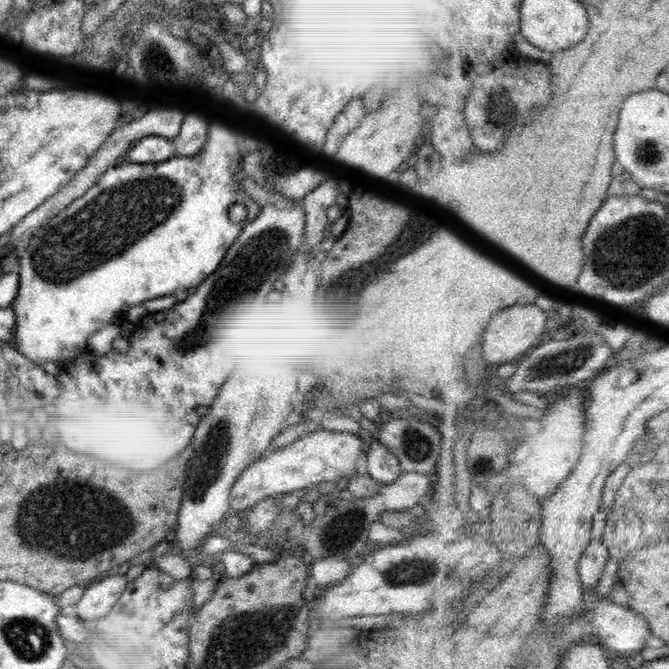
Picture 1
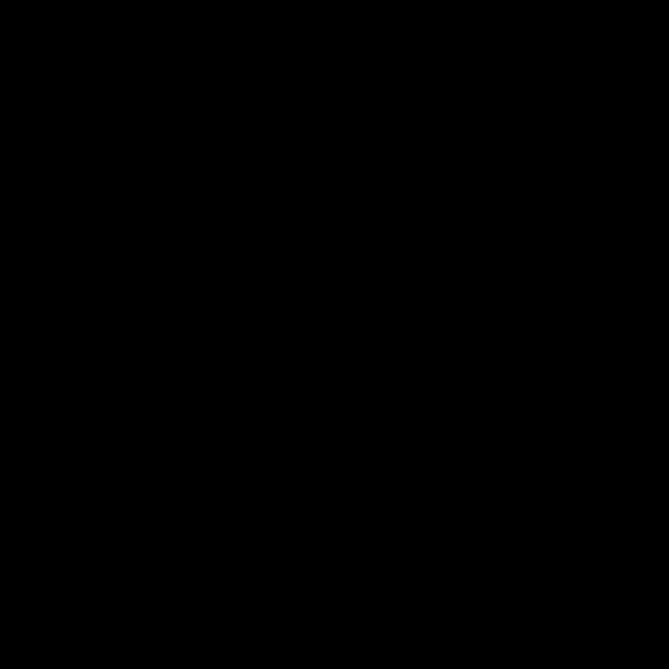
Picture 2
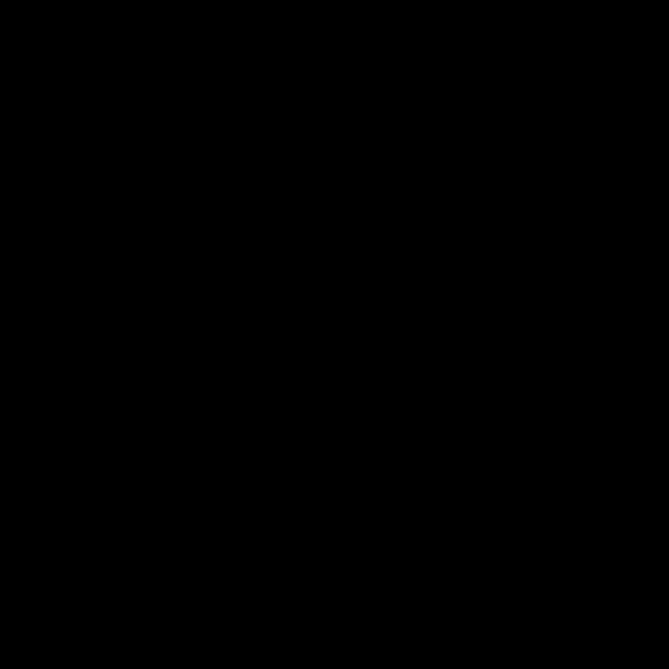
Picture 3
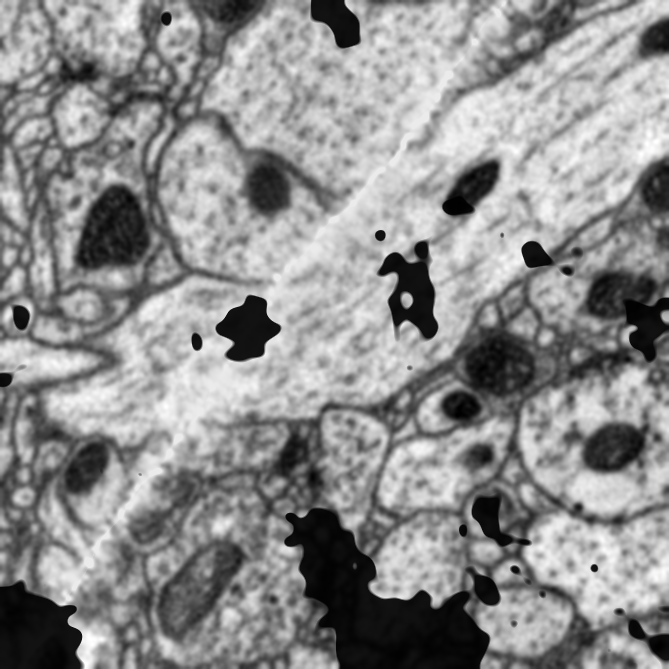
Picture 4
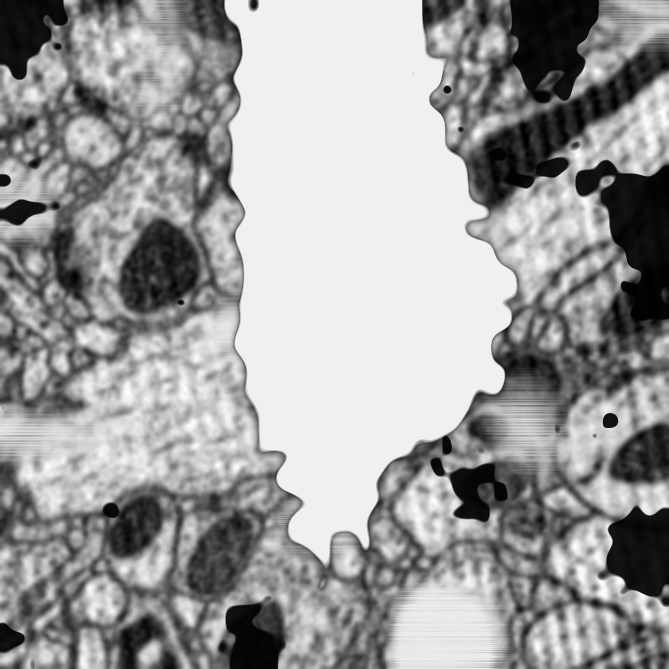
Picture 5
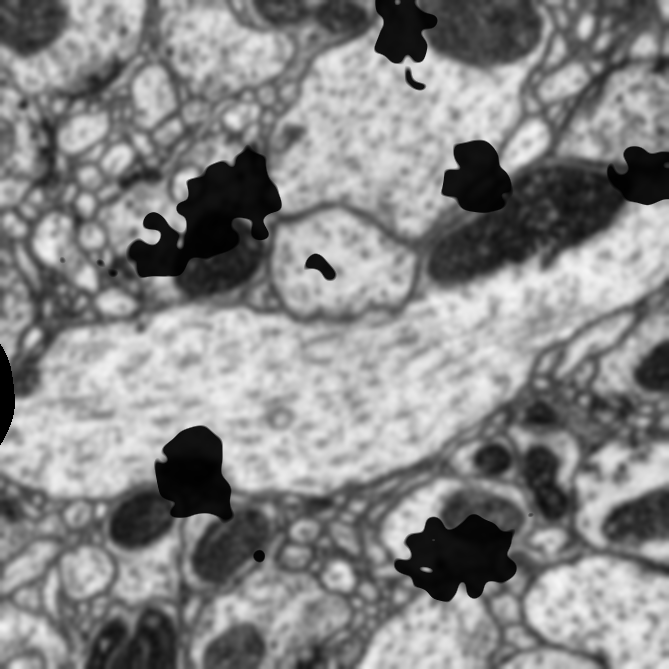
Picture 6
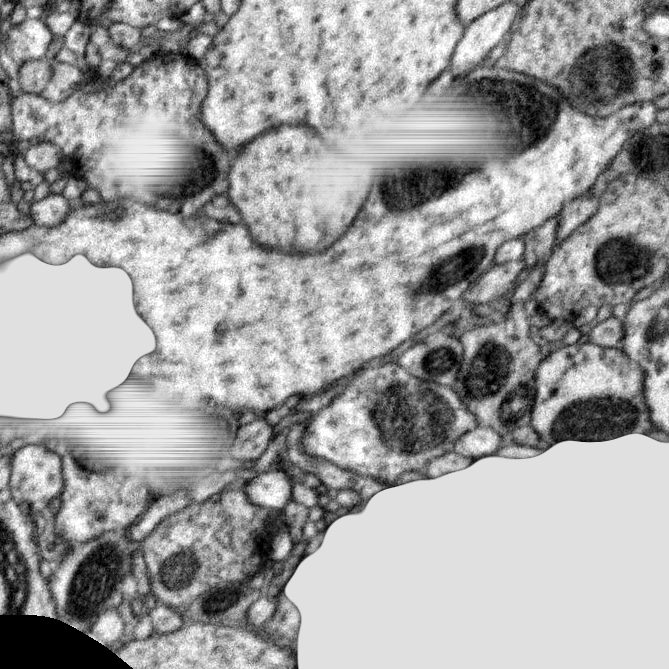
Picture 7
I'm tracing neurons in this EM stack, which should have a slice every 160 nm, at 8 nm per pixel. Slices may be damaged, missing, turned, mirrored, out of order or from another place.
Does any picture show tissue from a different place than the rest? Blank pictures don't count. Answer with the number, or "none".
1

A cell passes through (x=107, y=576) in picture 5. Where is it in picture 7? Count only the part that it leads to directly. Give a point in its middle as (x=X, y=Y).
(x=36, y=478)

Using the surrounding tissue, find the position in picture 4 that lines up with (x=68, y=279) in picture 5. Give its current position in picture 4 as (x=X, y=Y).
(x=30, y=236)

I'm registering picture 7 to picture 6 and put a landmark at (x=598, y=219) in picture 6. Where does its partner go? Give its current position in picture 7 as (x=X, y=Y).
(x=547, y=125)

